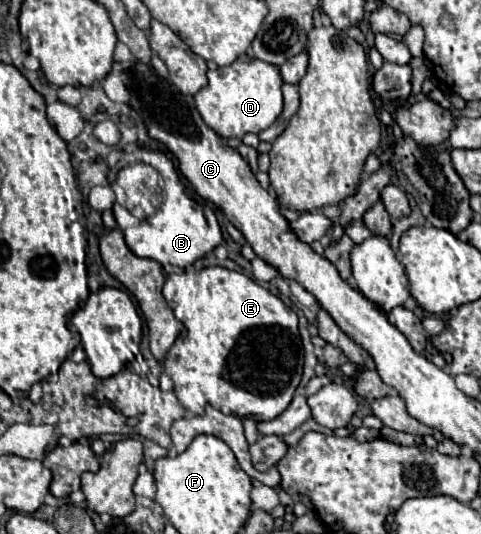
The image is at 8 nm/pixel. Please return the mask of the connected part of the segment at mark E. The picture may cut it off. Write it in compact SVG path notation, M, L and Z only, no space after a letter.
M222 266L170 274L166 276L162 294L174 316L184 324L184 330L164 358L164 372L172 378L174 394L188 412L204 414L204 406L212 404L224 414L240 418L256 416L258 422L262 422L272 420L286 410L302 376L302 340L294 310L290 312L278 296L258 286L252 278Z

